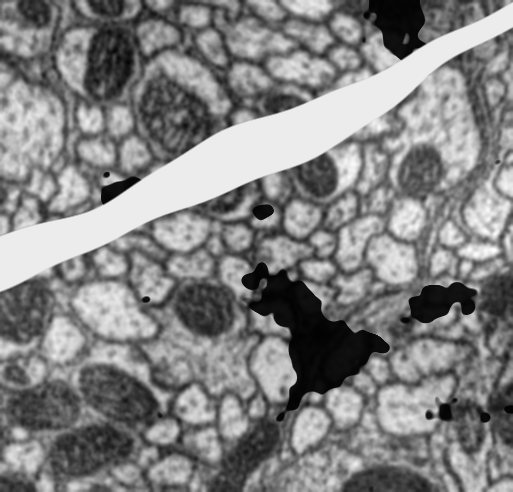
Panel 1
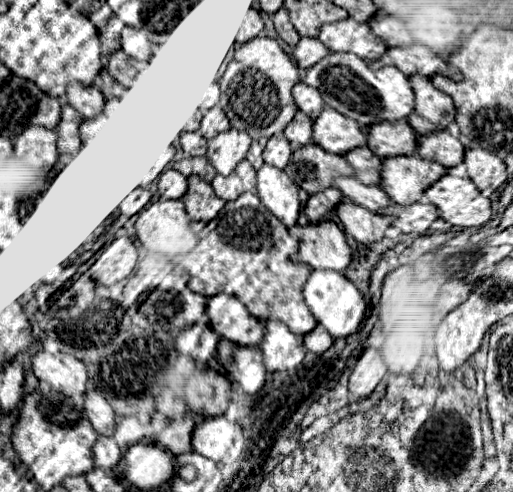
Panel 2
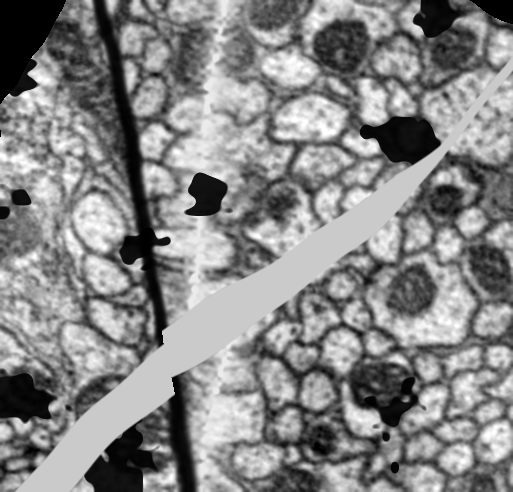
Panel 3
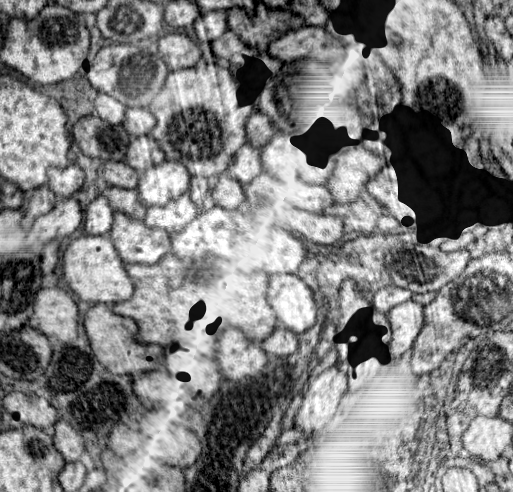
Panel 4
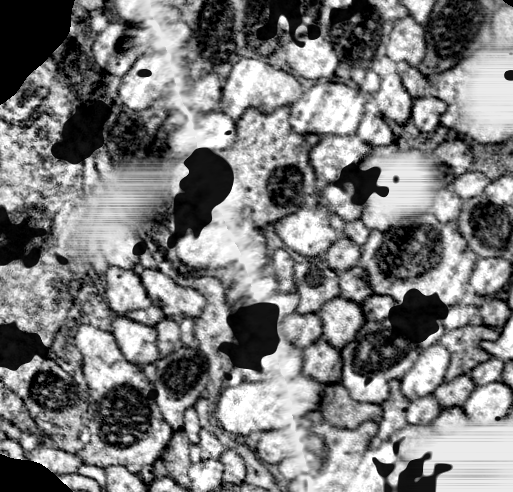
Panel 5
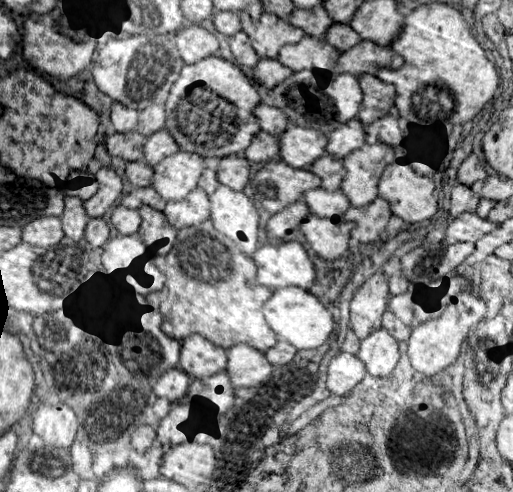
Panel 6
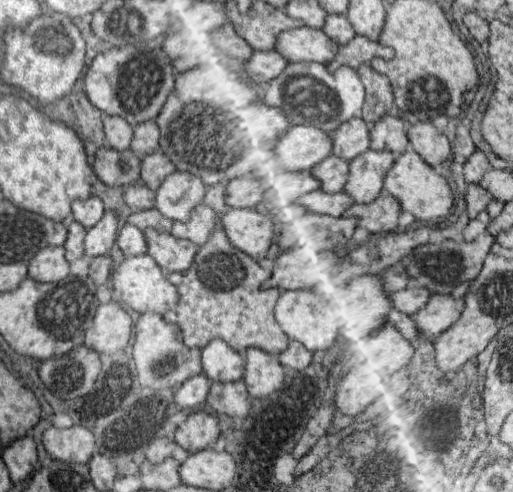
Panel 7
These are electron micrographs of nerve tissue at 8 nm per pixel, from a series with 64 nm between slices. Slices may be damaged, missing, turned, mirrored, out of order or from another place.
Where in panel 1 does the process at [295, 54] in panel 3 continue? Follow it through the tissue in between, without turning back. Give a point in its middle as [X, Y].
[63, 341]

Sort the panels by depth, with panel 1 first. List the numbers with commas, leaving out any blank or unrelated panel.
1, 6, 2, 7, 5, 4, 3

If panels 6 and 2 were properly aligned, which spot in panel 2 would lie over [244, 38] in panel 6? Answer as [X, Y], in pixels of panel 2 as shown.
[290, 15]

